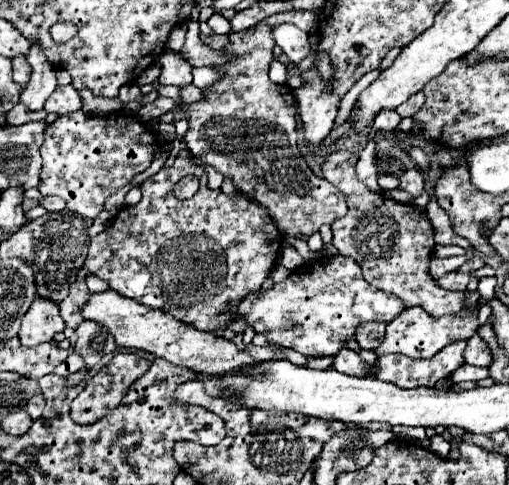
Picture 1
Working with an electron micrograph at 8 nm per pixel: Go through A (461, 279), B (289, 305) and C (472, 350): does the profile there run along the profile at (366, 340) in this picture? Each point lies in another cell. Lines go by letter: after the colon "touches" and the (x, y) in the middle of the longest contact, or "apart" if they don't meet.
A: apart
B: touches (368, 322)
C: apart

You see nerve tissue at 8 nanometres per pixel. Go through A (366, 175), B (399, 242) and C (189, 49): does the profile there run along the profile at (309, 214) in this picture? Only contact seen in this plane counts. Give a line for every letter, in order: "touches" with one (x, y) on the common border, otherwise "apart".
A: apart
B: touches (343, 194)
C: touches (224, 55)

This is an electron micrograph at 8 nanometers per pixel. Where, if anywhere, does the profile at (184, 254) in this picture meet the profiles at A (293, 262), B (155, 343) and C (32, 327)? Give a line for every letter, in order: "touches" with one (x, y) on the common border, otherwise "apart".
A: touches (280, 254)
B: touches (166, 311)
C: touches (62, 316)

